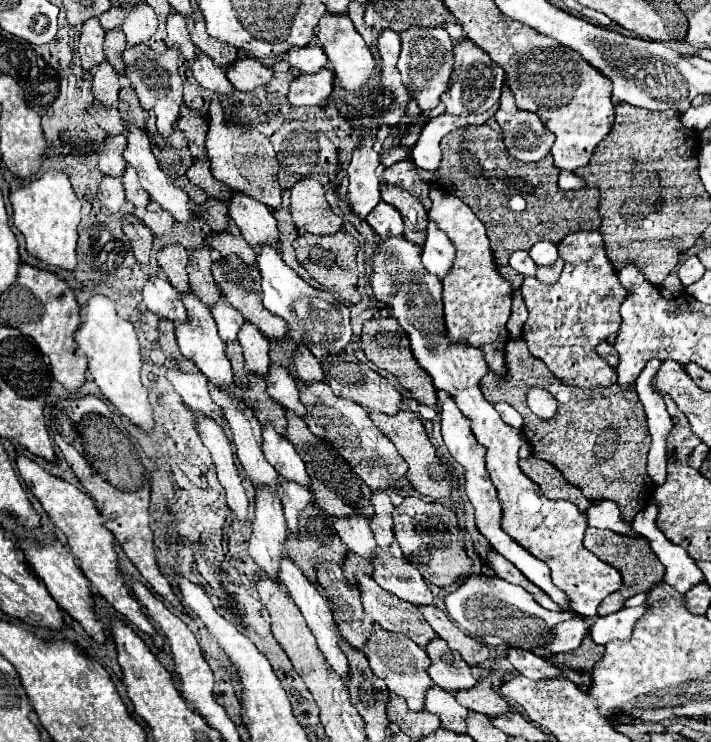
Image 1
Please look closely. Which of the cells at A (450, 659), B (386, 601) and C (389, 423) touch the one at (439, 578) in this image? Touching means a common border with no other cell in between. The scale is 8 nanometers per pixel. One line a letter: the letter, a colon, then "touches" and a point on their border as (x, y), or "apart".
A: apart
B: apart
C: touches (434, 500)

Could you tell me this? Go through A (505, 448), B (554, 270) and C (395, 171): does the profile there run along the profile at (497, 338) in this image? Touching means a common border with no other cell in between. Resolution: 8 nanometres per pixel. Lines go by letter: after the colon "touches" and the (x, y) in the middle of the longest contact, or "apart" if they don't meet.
A: touches (459, 339)
B: apart
C: touches (430, 199)

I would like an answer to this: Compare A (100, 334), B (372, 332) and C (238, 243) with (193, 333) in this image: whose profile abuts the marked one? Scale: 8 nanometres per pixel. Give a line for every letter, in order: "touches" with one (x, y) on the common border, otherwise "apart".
A: apart
B: apart
C: apart

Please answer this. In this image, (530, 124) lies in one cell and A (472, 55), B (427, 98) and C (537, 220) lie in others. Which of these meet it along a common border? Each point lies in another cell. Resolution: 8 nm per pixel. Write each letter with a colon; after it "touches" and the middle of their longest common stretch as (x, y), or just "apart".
A: touches (500, 95)
B: apart
C: touches (507, 149)

